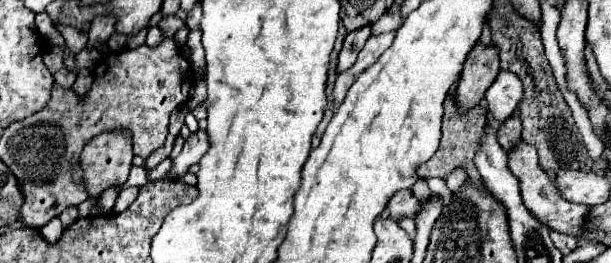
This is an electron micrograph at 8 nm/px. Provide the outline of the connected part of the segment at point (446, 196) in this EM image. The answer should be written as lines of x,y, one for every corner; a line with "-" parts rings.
438,177
425,178
430,190
441,197
443,201
450,200
453,192
448,189
444,179

